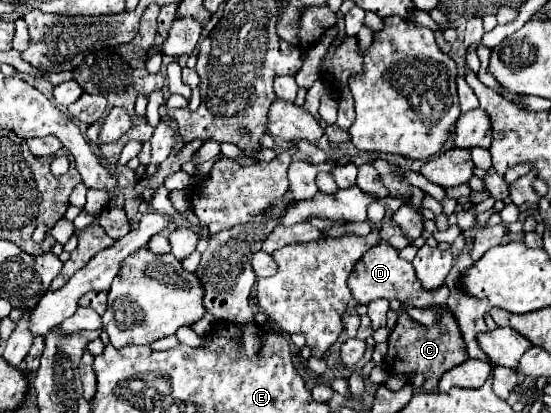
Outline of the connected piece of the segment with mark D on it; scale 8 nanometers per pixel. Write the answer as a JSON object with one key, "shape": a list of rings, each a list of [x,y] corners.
{"shape":[[[384,240],[376,246],[372,246],[366,256],[362,256],[362,260],[354,266],[350,278],[348,278],[348,288],[354,296],[354,300],[358,304],[370,304],[372,300],[378,298],[386,298],[386,300],[400,300],[406,306],[414,306],[414,308],[440,308],[444,306],[444,302],[448,300],[450,290],[446,286],[440,286],[438,290],[424,290],[414,274],[414,266],[406,260],[402,260],[398,256],[398,252],[386,244]]]}

